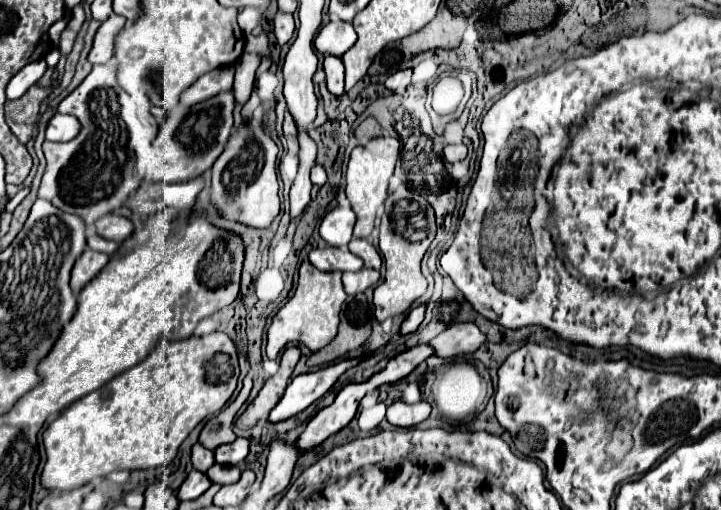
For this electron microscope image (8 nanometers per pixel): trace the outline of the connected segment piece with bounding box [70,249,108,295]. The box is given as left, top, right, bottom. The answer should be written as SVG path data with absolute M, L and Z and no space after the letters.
M86 249L80 259L76 259L74 269L72 269L72 277L70 277L70 287L74 291L74 295L80 293L80 289L84 287L84 283L88 283L90 279L94 279L108 263L108 255L106 253L98 253L92 249Z

